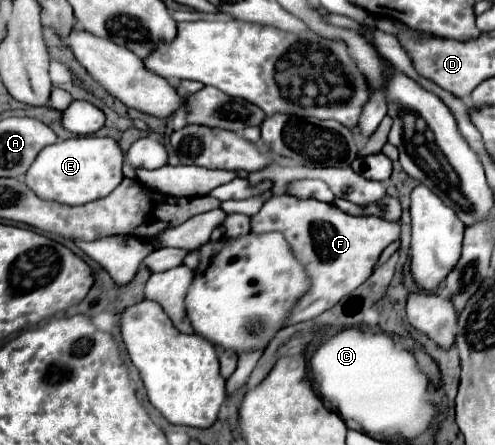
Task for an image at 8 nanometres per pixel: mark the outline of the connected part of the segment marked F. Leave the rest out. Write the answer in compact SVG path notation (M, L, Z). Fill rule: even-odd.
M291 195L271 197L261 207L261 211L251 217L251 231L281 231L311 277L311 289L295 305L287 321L289 325L309 321L321 315L323 311L339 303L345 295L355 291L373 273L373 265L377 263L381 251L387 245L399 241L399 223L385 221L375 215L347 215L331 203L321 203L315 199L297 199Z

